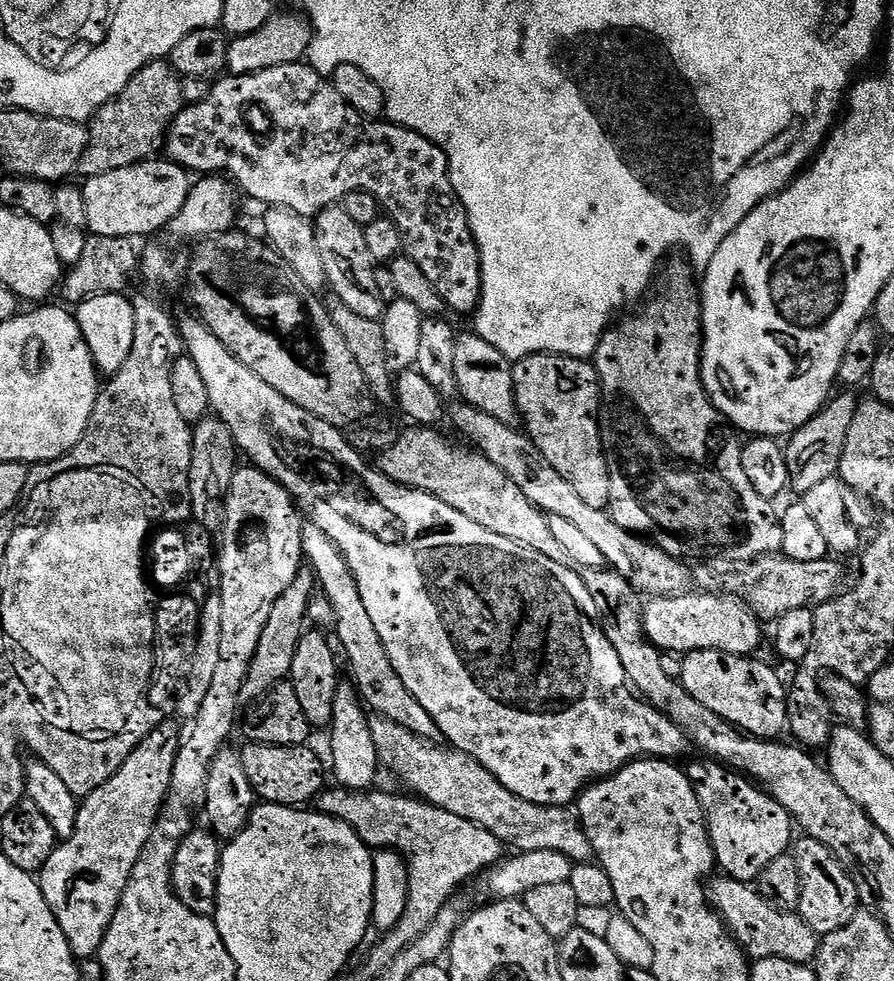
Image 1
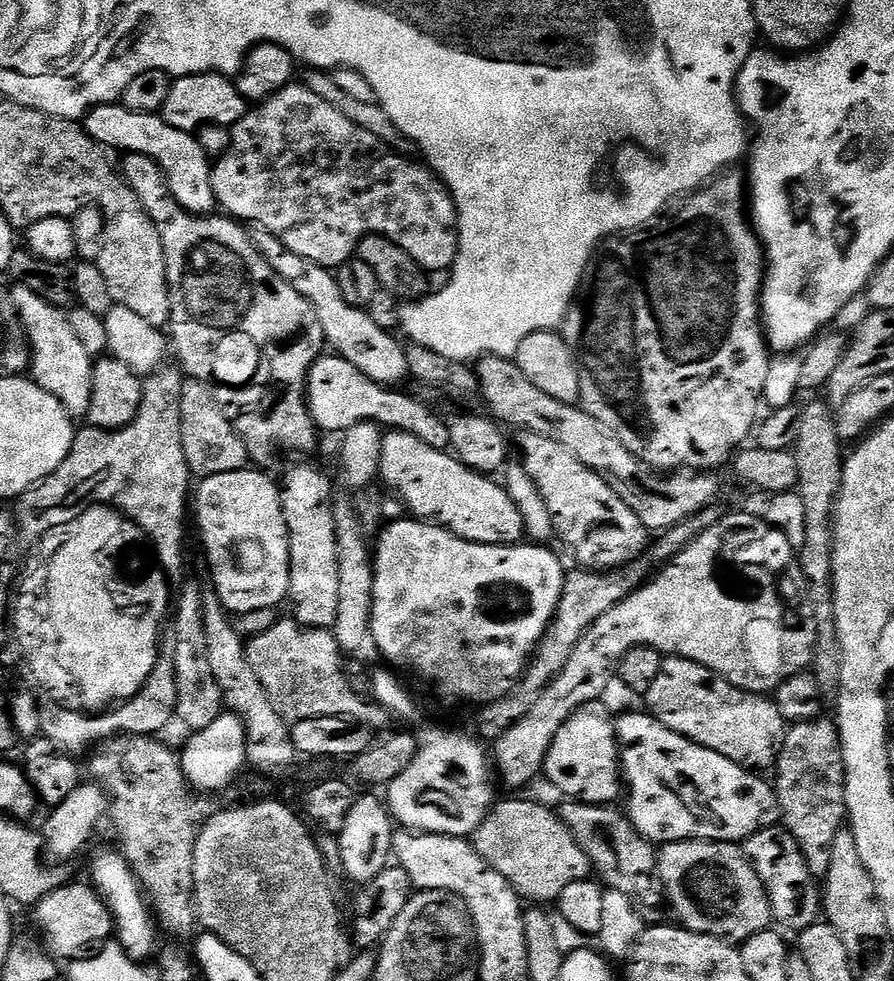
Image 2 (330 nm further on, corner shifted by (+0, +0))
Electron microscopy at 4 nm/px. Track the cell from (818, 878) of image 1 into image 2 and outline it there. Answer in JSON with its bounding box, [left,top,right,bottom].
[742,828,821,934]

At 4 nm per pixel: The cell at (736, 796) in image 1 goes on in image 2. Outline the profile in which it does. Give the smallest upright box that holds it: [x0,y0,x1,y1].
[616,711,781,845]

